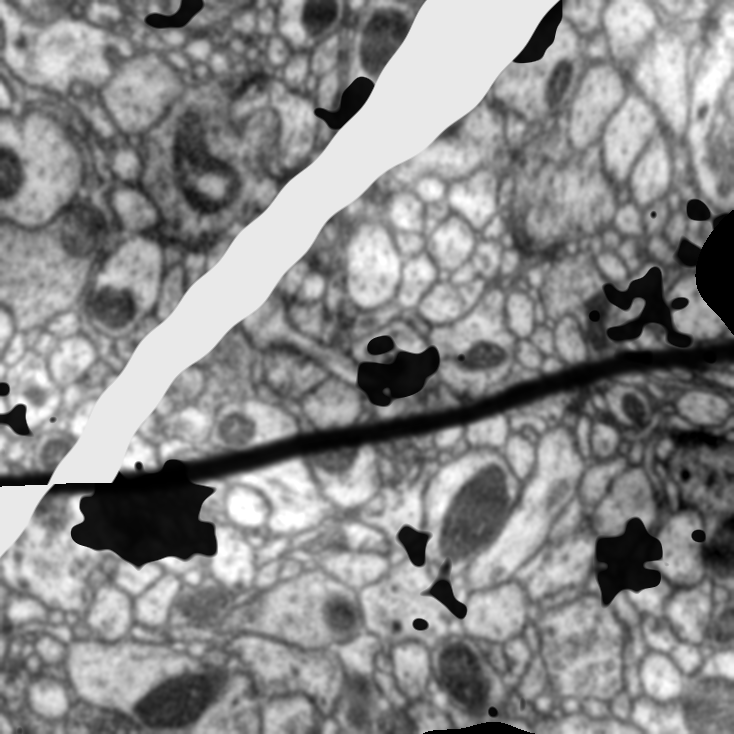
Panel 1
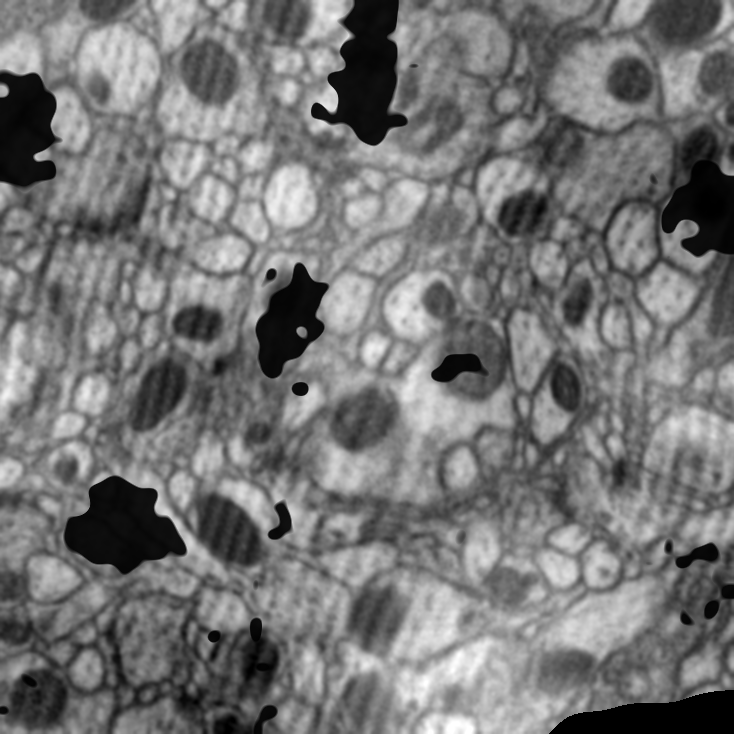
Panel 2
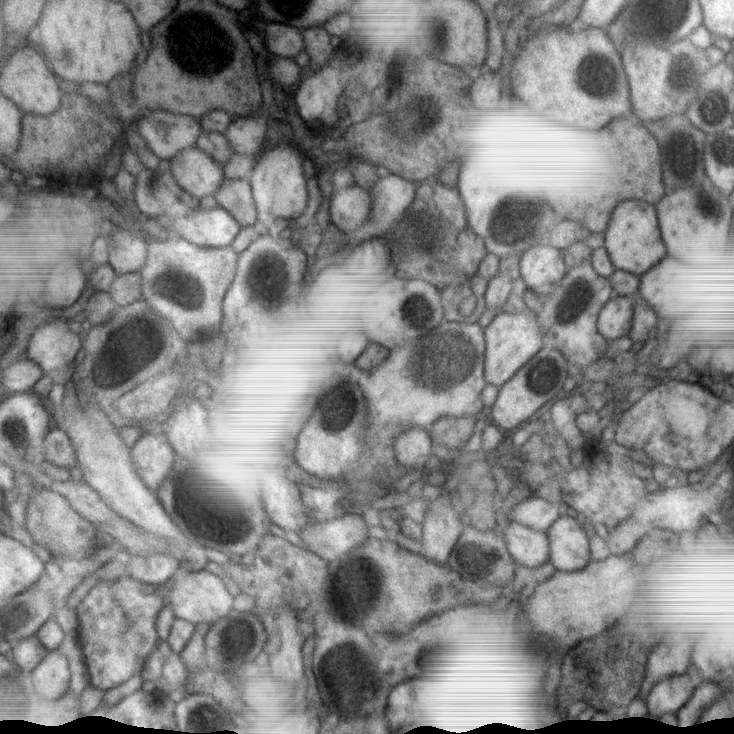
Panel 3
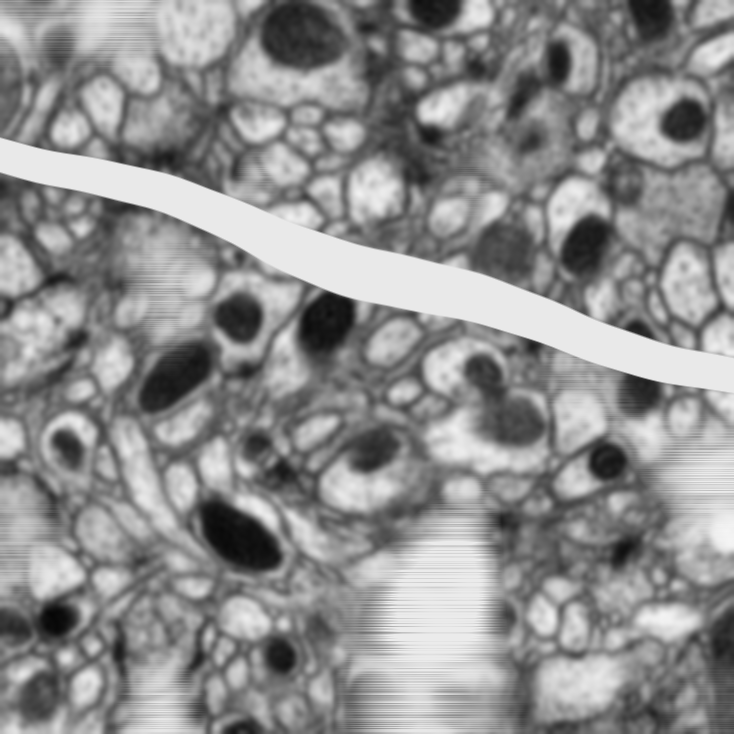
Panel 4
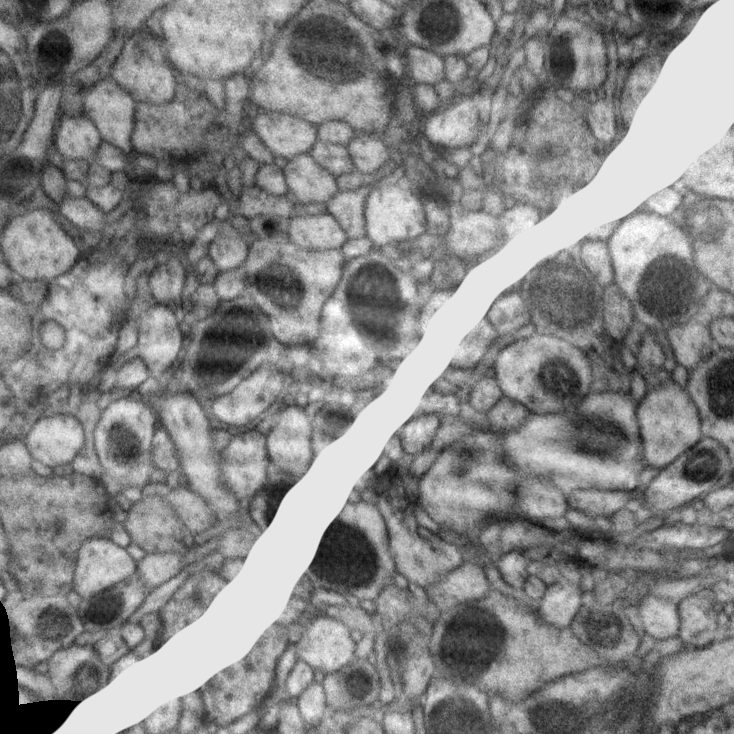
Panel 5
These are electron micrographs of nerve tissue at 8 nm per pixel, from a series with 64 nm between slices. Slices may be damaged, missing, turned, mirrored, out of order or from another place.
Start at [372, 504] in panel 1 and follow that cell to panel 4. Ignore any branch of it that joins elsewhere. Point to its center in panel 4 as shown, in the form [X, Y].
[326, 549]

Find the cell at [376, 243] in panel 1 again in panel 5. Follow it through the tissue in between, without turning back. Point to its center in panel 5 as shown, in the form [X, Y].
[394, 215]

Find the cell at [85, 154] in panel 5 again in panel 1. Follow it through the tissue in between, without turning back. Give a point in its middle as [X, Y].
[650, 174]

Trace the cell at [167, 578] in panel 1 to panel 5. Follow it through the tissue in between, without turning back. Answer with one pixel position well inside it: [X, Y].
[661, 614]

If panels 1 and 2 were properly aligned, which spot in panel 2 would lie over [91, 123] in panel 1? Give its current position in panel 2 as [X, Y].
[532, 62]

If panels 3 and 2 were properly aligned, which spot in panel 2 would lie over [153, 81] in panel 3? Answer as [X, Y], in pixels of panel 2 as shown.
[174, 110]

